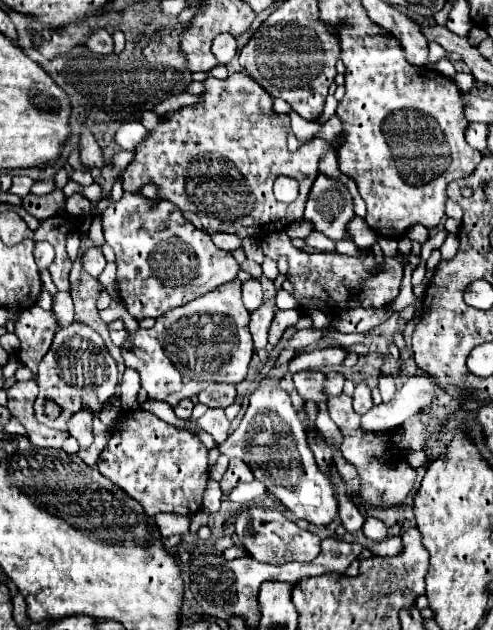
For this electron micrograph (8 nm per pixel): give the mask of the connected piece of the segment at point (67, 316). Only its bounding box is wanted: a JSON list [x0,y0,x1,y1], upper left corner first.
[54,292,74,326]

